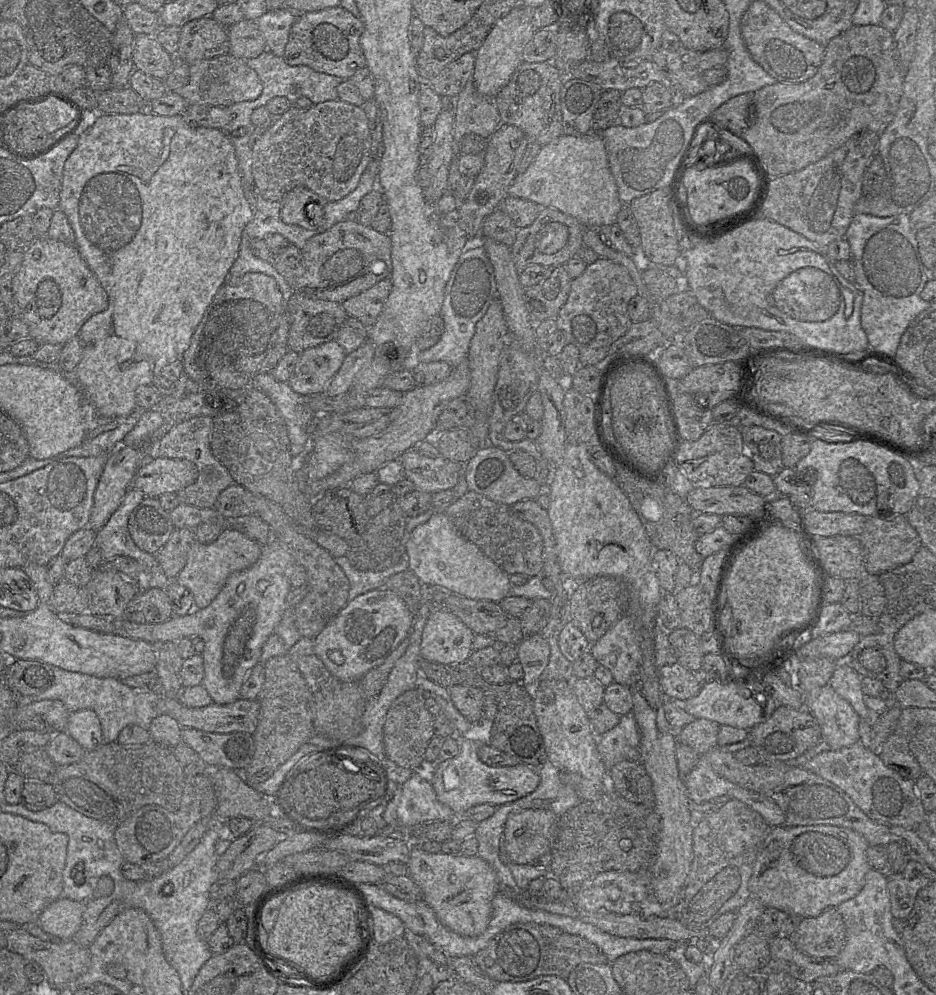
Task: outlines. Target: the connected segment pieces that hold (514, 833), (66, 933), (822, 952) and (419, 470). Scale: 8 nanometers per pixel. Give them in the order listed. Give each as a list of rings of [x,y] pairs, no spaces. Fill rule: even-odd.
[[[527,809],[510,814],[503,832],[509,861],[529,864],[549,852],[557,820],[549,809]]]
[[[58,898],[47,906],[37,923],[57,940],[70,940],[84,923],[81,904],[68,898]]]
[[[828,907],[816,917],[806,917],[791,936],[798,950],[818,958],[835,958],[846,941],[846,927],[837,907]]]
[[[415,449],[405,452],[399,458],[399,461],[403,466],[406,479],[414,484],[415,489],[430,494],[453,489],[458,483],[460,475],[463,473],[463,464],[452,462],[443,458],[442,456],[429,458],[420,454]]]

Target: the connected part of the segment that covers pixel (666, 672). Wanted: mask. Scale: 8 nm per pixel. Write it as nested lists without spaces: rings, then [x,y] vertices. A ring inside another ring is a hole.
[[[677,661],[659,668],[659,680],[663,693],[681,702],[696,696],[702,689],[694,672]]]

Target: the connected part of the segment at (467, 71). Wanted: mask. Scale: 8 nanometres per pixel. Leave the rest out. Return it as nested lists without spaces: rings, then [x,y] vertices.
[[[467,52],[447,64],[438,75],[428,82],[442,98],[456,98],[471,80],[475,66],[475,52]]]

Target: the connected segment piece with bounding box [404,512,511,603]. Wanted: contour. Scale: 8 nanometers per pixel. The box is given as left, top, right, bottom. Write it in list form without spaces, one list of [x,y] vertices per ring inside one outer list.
[[[436,512],[405,537],[409,568],[424,586],[440,585],[470,599],[500,602],[509,595],[510,575],[465,539],[445,513]]]

